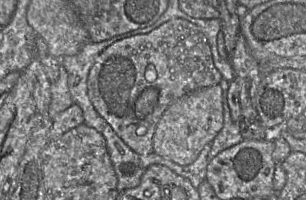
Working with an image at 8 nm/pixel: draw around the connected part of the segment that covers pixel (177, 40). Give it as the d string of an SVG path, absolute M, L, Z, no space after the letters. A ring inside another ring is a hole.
M172 18L146 34L136 34L115 41L96 58L87 79L88 97L94 108L113 128L116 134L136 153L153 152L156 125L167 109L177 99L200 88L219 84L222 74L213 62L211 47L205 33L194 23L183 18ZM146 88L158 90L158 100L153 110L143 119L135 115L134 105Z

